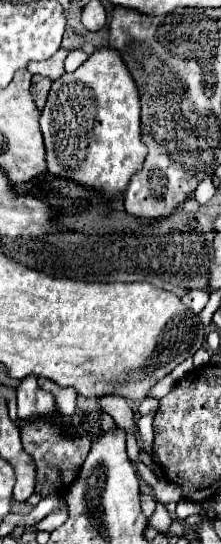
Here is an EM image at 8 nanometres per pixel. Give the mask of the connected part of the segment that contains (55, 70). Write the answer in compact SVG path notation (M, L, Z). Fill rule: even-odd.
M58 49L56 55L52 55L48 61L30 61L26 65L26 69L30 73L38 73L38 75L44 75L44 77L50 77L52 81L56 81L64 73L62 61L64 61L66 55L68 55L66 49Z

